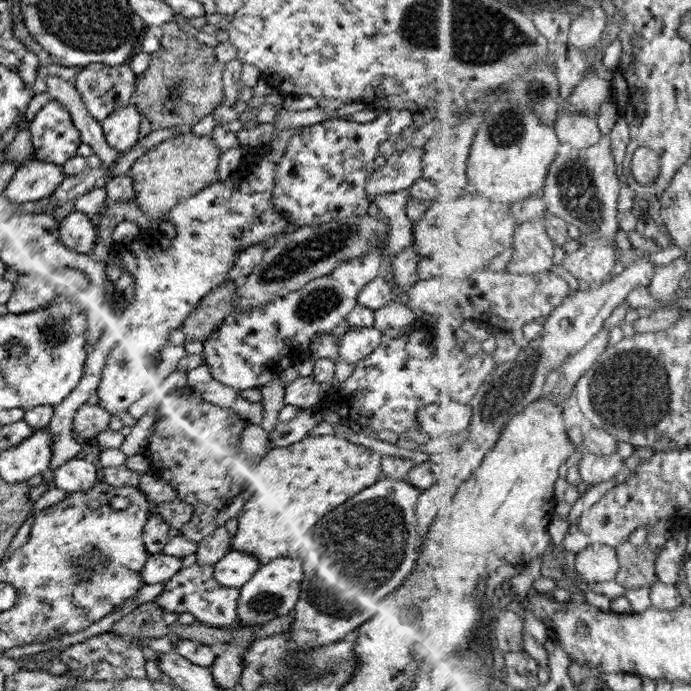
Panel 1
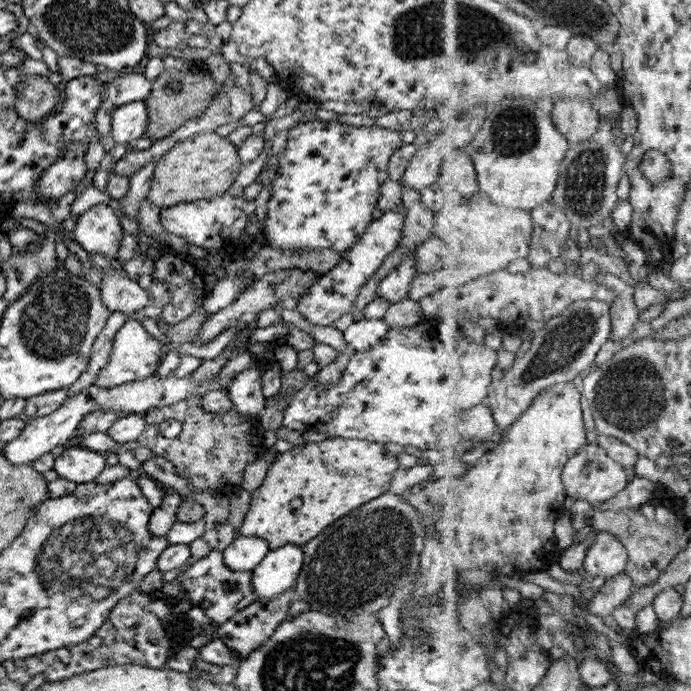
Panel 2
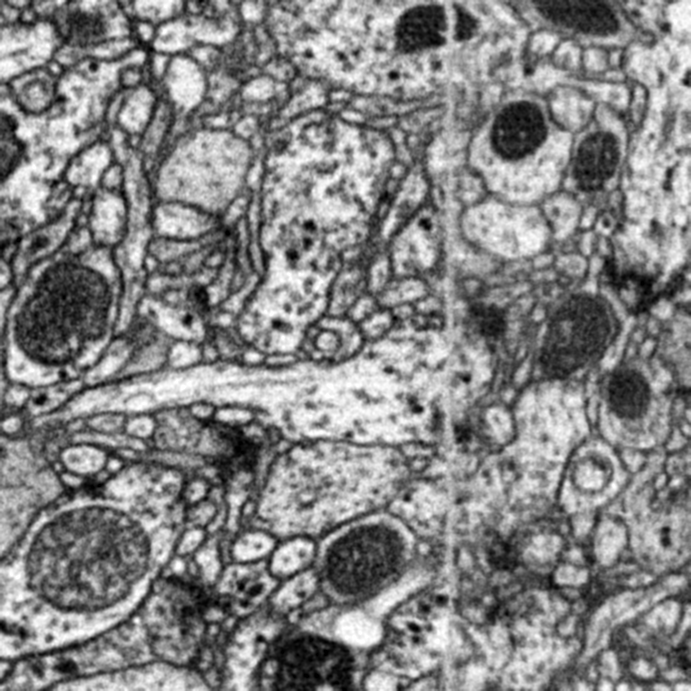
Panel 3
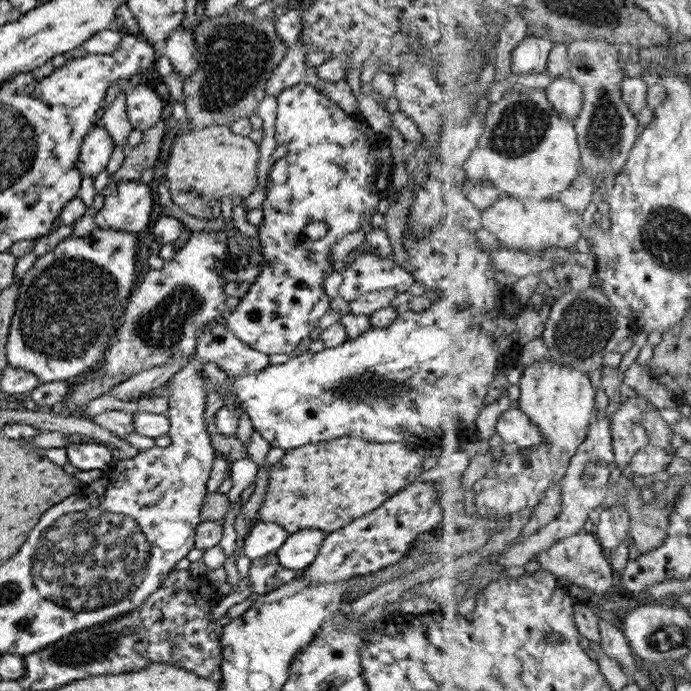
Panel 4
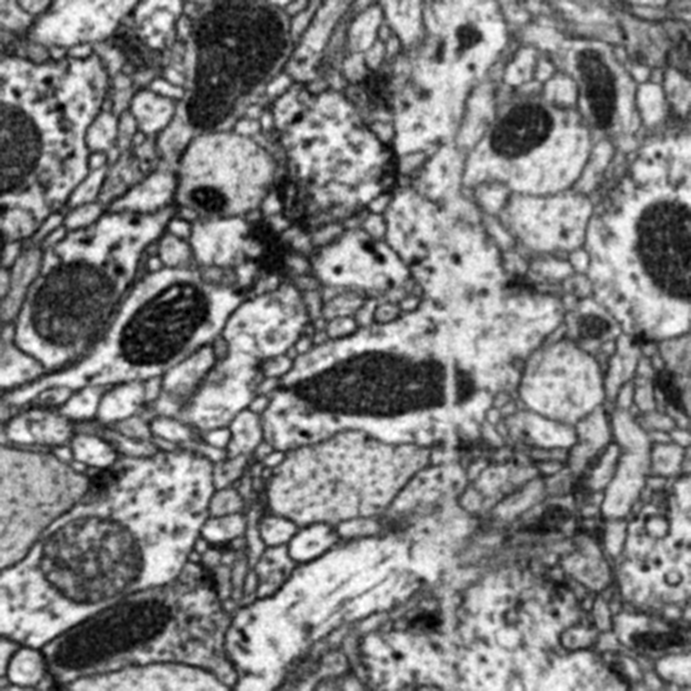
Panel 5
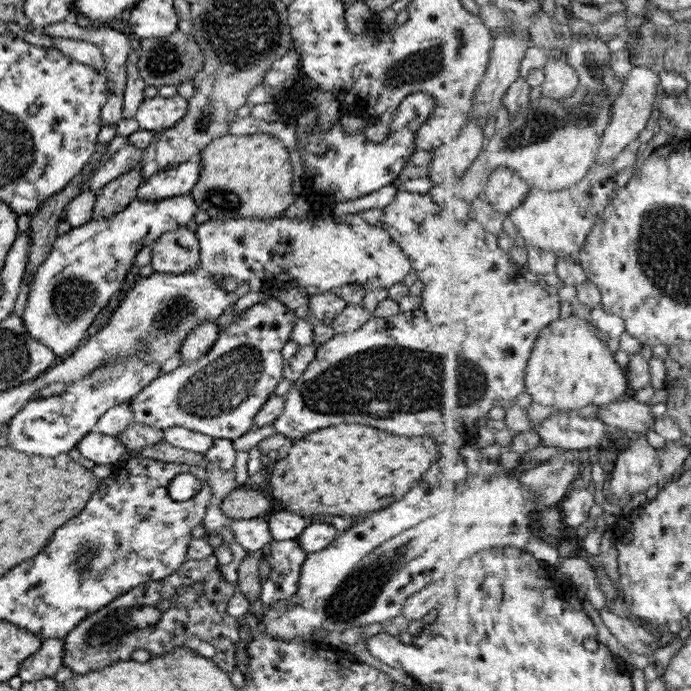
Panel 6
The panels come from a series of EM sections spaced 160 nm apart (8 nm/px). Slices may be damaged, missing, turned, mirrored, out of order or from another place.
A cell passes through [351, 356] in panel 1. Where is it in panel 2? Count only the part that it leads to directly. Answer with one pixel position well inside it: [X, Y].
[362, 335]

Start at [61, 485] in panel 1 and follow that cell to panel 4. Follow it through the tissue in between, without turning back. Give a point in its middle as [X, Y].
[83, 457]

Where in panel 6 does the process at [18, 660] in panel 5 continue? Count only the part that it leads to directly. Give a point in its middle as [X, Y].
[44, 663]

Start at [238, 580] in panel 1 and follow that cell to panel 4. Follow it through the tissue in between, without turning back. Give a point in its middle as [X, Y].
[261, 539]

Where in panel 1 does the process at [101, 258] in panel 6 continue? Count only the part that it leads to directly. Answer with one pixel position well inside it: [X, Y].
[33, 359]

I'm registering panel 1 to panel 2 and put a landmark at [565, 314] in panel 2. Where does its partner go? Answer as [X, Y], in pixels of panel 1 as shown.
[560, 309]

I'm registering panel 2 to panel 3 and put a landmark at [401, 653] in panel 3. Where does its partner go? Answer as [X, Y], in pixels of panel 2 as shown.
[401, 653]

